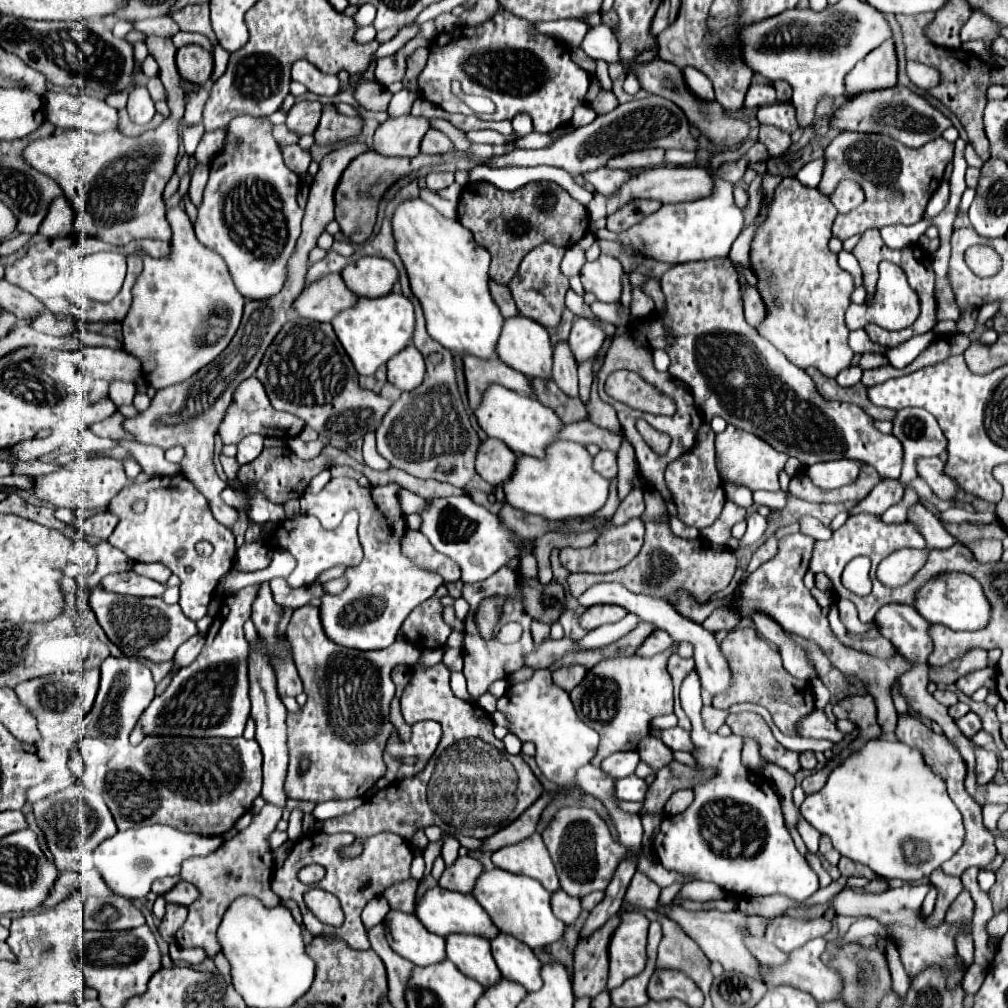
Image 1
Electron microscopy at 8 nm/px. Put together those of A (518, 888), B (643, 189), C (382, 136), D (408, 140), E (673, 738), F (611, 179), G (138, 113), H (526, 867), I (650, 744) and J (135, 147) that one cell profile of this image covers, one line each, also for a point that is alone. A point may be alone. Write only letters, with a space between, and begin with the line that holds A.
A
B
C D
E
F
G
H
I
J

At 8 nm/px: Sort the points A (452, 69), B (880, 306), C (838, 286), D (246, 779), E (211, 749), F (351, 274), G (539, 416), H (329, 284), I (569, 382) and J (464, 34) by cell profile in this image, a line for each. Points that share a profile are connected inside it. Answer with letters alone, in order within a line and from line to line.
A J
B
C
D E
F
G
H
I

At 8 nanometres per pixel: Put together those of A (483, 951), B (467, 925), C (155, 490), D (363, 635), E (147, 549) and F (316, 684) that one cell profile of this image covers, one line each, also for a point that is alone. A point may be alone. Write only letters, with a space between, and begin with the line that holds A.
A
B
C E
D
F

